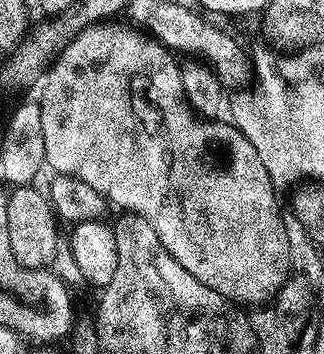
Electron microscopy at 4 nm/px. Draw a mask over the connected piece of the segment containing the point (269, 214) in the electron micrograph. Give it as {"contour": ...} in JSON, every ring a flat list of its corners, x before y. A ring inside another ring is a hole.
{"contour":[[110,26,86,28,70,43,69,47,62,51,61,56,53,61,45,75,46,85,42,88,42,96,40,95,40,127,44,130,44,154,47,165,51,169,54,167,53,171,57,175,80,178,80,182,104,194,104,198,110,201,115,209,122,212,135,212,142,218,148,218,160,242,164,242,164,250,168,250,168,254,172,254,172,258,176,258,176,262,180,262,180,266,184,266,184,270,188,270,188,274,192,274,196,282,204,282,208,290,216,290,216,294,220,294,235,306,269,304,290,276,290,243,286,233,287,221,282,220,282,208,278,205,280,192,271,176,272,172,267,161,256,152,248,138,232,123,214,124,218,122,199,122,196,119,196,113,184,94,182,69,179,62,174,61,177,60,175,53,169,48,145,31,135,30,130,26,106,27]]}

